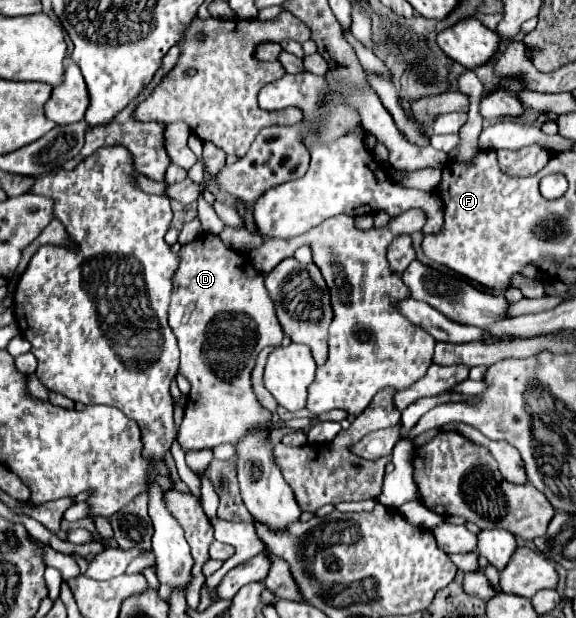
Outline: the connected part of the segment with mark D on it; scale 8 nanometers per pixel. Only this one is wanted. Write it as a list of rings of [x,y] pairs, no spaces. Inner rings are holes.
[[[210,233],[198,235],[192,243],[184,245],[178,255],[180,255],[180,267],[176,273],[178,291],[170,301],[168,323],[180,347],[180,373],[192,385],[184,409],[178,441],[184,447],[184,451],[210,449],[222,443],[236,445],[238,483],[244,505],[258,521],[270,525],[272,529],[284,529],[288,523],[300,517],[300,509],[292,487],[286,485],[286,479],[282,477],[282,471],[274,461],[274,447],[268,429],[272,421],[272,411],[260,405],[252,385],[252,369],[256,365],[258,353],[266,347],[274,347],[274,345],[278,347],[284,337],[282,327],[274,313],[274,303],[264,287],[264,275],[254,269],[252,261],[246,255],[226,247],[218,235],[210,235]]]

